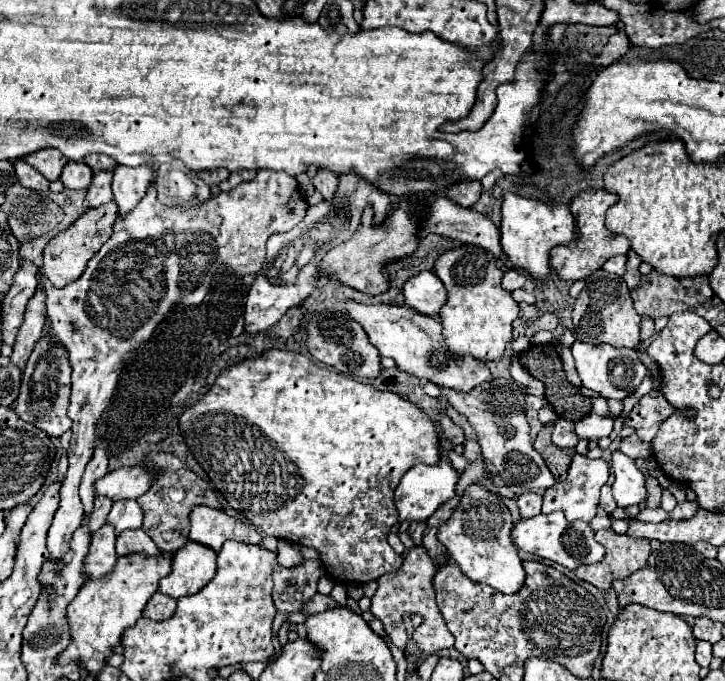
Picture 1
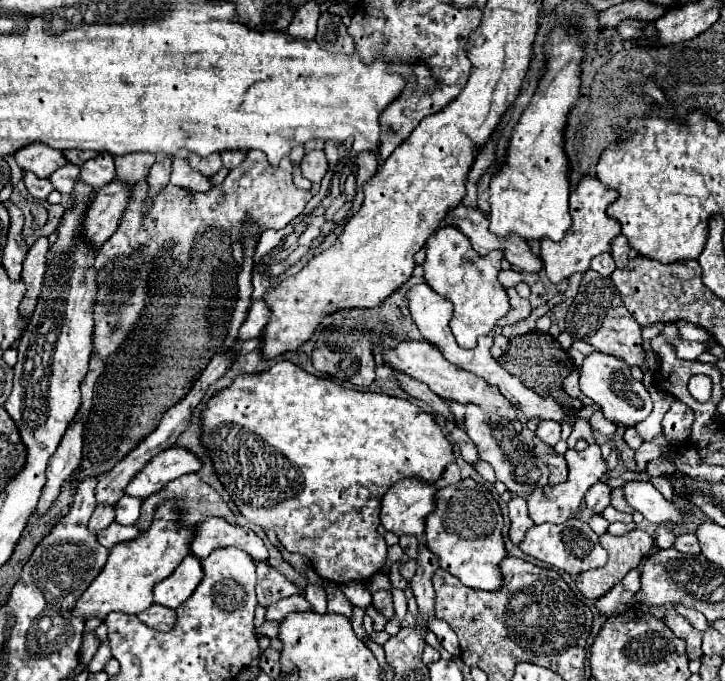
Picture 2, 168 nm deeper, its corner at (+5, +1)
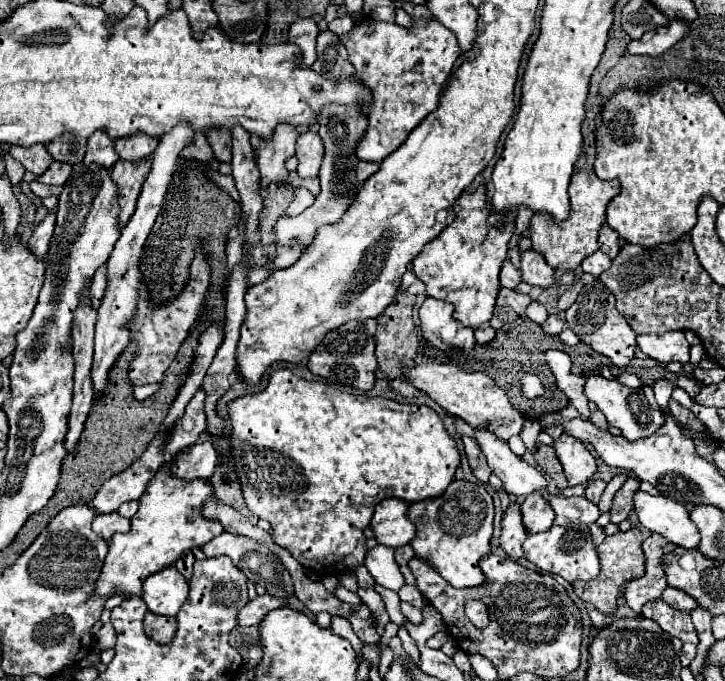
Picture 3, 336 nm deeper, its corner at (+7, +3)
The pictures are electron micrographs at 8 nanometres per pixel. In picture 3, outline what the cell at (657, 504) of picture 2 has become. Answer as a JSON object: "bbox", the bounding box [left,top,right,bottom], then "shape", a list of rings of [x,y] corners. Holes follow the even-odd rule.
{"bbox":[633,490,699,548],"shape":[[[637,490],[633,496],[635,512],[643,528],[665,536],[669,542],[683,548],[697,548],[699,534],[689,520],[689,512],[677,500],[667,496],[651,496]]]}

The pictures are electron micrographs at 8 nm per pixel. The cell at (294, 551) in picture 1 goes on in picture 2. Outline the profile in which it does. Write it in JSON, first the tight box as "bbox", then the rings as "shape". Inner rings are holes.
{"bbox":[323,582,353,620],"shape":[[[323,582],[323,586],[325,586],[327,598],[329,598],[329,608],[327,608],[327,612],[329,612],[329,614],[343,614],[343,616],[347,616],[347,618],[351,620],[351,616],[353,616],[353,606],[351,606],[351,602],[345,598],[345,594],[341,592],[341,588],[339,588],[337,584],[327,584],[327,582]]]}

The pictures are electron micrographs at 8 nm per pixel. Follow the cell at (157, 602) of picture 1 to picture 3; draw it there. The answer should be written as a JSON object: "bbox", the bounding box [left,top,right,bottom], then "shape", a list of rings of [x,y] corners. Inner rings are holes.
{"bbox":[145,612,177,644],"shape":[[[153,612],[145,614],[145,634],[159,642],[159,644],[169,644],[173,640],[177,630],[177,620],[171,616],[157,616]]]}

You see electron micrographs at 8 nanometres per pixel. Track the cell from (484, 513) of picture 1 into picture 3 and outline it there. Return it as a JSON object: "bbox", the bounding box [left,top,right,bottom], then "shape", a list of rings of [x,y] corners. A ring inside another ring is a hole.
{"bbox":[407,480,495,588],"shape":[[[453,480],[445,494],[411,504],[407,516],[417,528],[417,534],[411,540],[415,554],[421,560],[429,562],[451,586],[473,588],[485,582],[479,560],[491,552],[495,516],[493,498],[487,492],[485,484]]]}

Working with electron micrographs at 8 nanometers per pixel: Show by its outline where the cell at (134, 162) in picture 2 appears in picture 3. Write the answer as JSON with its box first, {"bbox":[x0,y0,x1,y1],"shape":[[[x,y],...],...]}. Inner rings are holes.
{"bbox":[115,136,159,162],"shape":[[[131,136],[131,140],[117,140],[115,150],[121,160],[141,162],[155,152],[157,144],[159,144],[159,140],[149,138],[149,136]]]}

